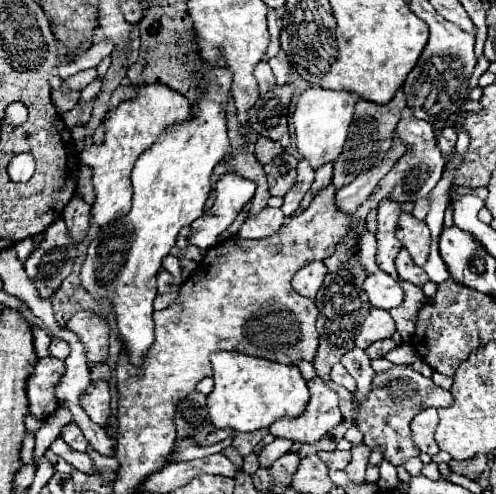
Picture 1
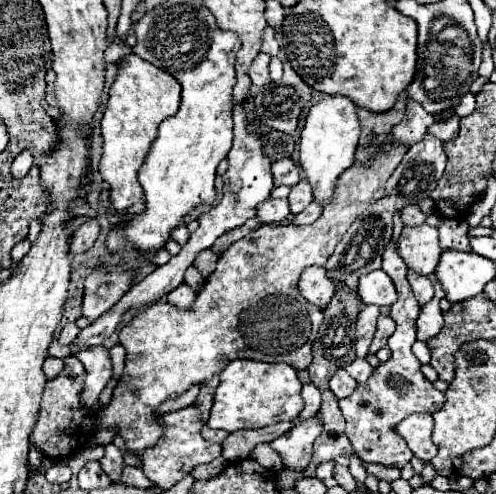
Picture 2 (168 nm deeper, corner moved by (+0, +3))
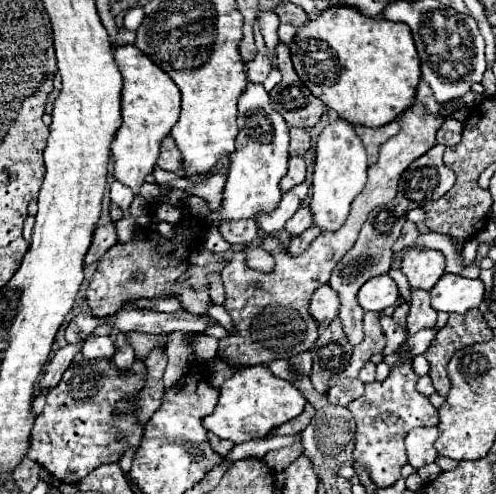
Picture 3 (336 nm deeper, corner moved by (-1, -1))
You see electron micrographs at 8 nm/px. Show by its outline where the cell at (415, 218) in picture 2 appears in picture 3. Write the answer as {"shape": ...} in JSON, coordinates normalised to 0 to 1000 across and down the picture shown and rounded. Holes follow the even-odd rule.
{"shape":[[[821,445],[817,457],[813,457],[813,466],[808,466],[808,478],[804,478],[800,490],[792,494],[792,510],[800,514],[800,510],[808,510],[808,506],[833,498],[841,482],[845,482],[845,466],[841,466],[841,457],[837,457],[829,445]]]}

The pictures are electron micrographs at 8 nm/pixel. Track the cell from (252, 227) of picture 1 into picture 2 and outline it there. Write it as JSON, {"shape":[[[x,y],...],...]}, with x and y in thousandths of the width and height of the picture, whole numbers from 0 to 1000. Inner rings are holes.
{"shape":[[[540,401],[536,409],[528,409],[528,417],[520,417],[520,445],[528,453],[569,449],[581,433],[585,433],[585,421],[581,421],[581,405],[577,401],[569,401],[569,405]]]}

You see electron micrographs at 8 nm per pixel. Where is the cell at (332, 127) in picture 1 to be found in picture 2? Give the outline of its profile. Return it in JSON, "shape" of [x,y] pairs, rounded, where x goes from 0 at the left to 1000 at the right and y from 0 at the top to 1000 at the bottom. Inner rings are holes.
{"shape":[[[649,194],[649,202],[633,211],[617,235],[617,251],[605,271],[605,332],[645,417],[665,413],[685,352],[714,332],[722,279],[726,251],[718,239],[718,215],[694,194]]]}

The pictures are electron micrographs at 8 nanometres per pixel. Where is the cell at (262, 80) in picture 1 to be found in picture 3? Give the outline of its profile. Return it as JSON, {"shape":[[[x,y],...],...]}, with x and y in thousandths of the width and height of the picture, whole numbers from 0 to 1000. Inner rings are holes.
{"shape":[[[518,109],[518,113],[498,130],[498,162],[502,162],[506,170],[530,170],[546,138],[550,138],[546,121],[542,121],[538,113]]]}

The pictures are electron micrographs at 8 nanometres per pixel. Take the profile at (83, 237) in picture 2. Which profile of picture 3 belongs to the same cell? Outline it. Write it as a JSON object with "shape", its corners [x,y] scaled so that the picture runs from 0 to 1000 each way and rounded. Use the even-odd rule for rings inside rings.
{"shape":[[[232,453],[220,457],[200,457],[192,462],[179,510],[171,514],[171,534],[183,534],[192,526],[200,526],[228,494],[236,490],[236,474],[232,474]]]}

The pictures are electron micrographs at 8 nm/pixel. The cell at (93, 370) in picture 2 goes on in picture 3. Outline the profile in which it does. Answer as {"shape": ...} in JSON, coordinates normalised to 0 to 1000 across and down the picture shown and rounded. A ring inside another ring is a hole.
{"shape":[[[179,680],[175,692],[167,696],[163,717],[175,729],[196,729],[196,725],[224,729],[232,717],[232,696],[220,680]]]}

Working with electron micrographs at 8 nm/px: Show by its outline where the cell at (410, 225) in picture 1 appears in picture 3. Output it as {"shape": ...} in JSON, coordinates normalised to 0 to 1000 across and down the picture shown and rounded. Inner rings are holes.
{"shape":[[[825,502],[813,518],[808,547],[821,559],[829,583],[865,587],[893,559],[897,518],[869,502]]]}

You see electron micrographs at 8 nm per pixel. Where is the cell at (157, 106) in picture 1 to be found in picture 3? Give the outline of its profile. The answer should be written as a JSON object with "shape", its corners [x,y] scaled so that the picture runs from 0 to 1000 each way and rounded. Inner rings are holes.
{"shape":[[[236,93],[232,126],[248,154],[248,186],[244,186],[244,255],[224,287],[228,312],[228,356],[268,385],[268,409],[260,417],[260,433],[272,441],[276,457],[321,466],[325,453],[308,453],[296,437],[292,405],[280,393],[280,381],[292,368],[292,356],[308,348],[325,300],[325,283],[353,255],[365,223],[365,186],[345,166],[345,158],[321,142],[292,109],[280,109],[272,93]]]}

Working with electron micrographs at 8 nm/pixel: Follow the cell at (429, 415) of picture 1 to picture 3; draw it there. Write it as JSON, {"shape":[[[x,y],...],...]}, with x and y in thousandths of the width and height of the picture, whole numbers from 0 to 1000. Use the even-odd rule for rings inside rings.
{"shape":[[[837,866],[817,887],[817,907],[825,923],[825,939],[845,951],[857,939],[877,935],[881,911],[873,907],[873,895],[885,887],[881,866]]]}

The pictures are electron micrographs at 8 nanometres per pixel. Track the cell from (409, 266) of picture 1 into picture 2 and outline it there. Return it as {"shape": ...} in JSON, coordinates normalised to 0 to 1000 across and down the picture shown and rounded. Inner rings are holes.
{"shape":[[[823,547],[823,571],[827,571],[847,619],[855,619],[859,611],[867,611],[875,603],[875,579],[859,559],[847,559],[847,555],[835,555],[831,547]]]}

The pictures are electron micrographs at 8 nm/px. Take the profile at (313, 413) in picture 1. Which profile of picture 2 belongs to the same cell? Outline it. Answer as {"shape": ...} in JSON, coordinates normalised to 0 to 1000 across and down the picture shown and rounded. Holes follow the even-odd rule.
{"shape":[[[641,842],[597,858],[585,874],[548,891],[548,907],[565,919],[573,947],[593,955],[613,955],[629,927],[633,891],[649,874],[649,850]]]}

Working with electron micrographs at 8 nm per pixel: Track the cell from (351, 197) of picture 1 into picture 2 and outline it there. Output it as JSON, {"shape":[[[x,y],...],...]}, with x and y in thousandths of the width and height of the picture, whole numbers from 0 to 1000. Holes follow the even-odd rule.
{"shape":[[[823,198],[819,202],[819,231],[815,243],[794,255],[790,275],[798,279],[798,291],[835,291],[847,287],[855,279],[855,271],[863,267],[863,255],[875,247],[875,235],[863,231],[847,206]]]}

